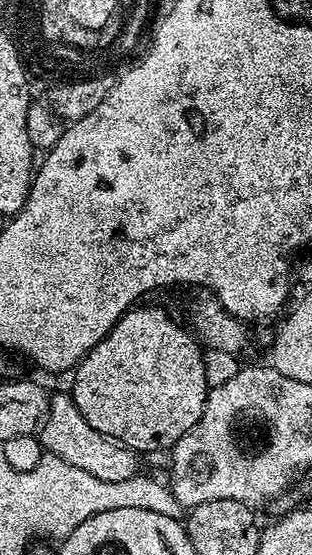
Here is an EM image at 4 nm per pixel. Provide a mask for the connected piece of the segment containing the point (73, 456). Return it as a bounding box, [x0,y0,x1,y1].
[39,392,139,483]

